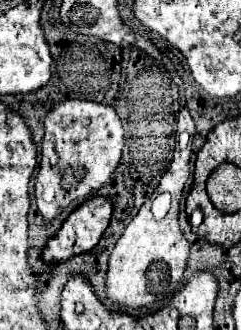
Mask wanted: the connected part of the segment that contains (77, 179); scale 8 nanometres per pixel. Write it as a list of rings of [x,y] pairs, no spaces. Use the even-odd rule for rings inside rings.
[[[67,99],[49,111],[35,179],[35,201],[45,223],[55,219],[73,201],[91,199],[91,193],[97,193],[113,179],[125,145],[123,133],[121,119],[111,105]]]

